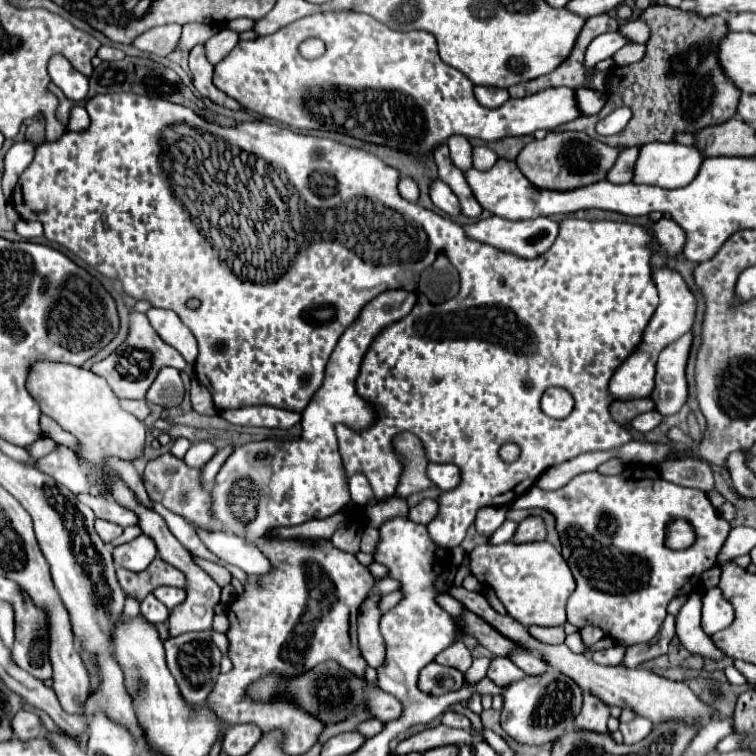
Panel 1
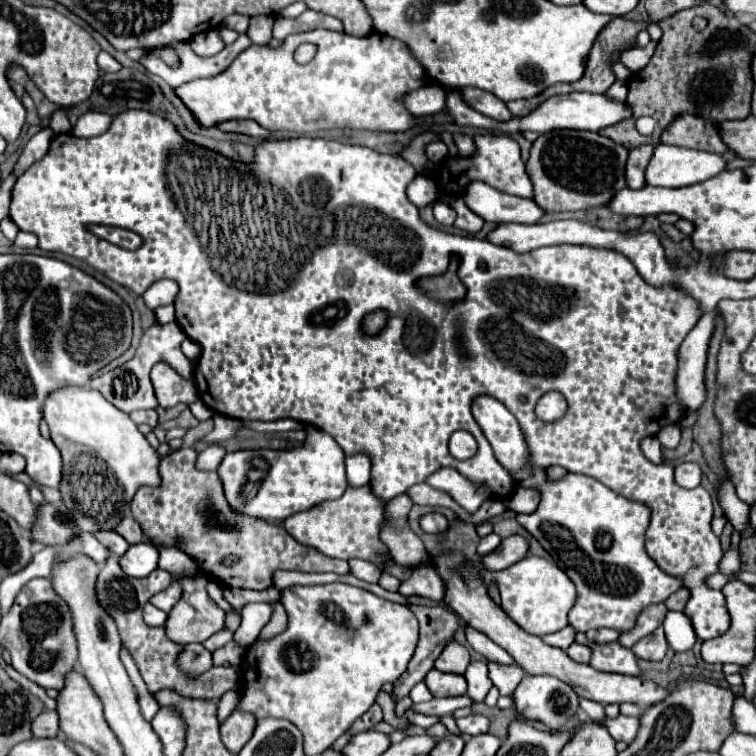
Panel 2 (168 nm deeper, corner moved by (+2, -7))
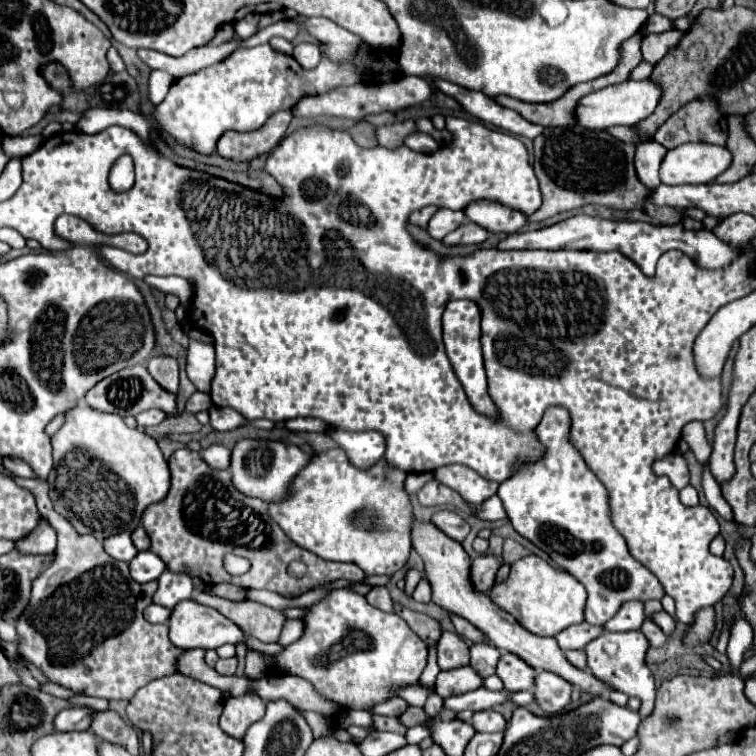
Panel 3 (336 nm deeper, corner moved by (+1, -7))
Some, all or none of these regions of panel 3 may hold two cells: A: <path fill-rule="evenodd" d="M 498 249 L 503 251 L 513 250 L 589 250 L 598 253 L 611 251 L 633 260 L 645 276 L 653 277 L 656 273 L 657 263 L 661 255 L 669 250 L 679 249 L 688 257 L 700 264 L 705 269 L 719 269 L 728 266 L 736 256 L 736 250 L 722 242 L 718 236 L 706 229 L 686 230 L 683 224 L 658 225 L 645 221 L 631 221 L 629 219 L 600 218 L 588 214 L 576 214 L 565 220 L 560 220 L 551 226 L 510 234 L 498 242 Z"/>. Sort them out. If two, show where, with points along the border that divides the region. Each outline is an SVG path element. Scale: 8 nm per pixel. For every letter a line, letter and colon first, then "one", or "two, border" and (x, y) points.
A: one

